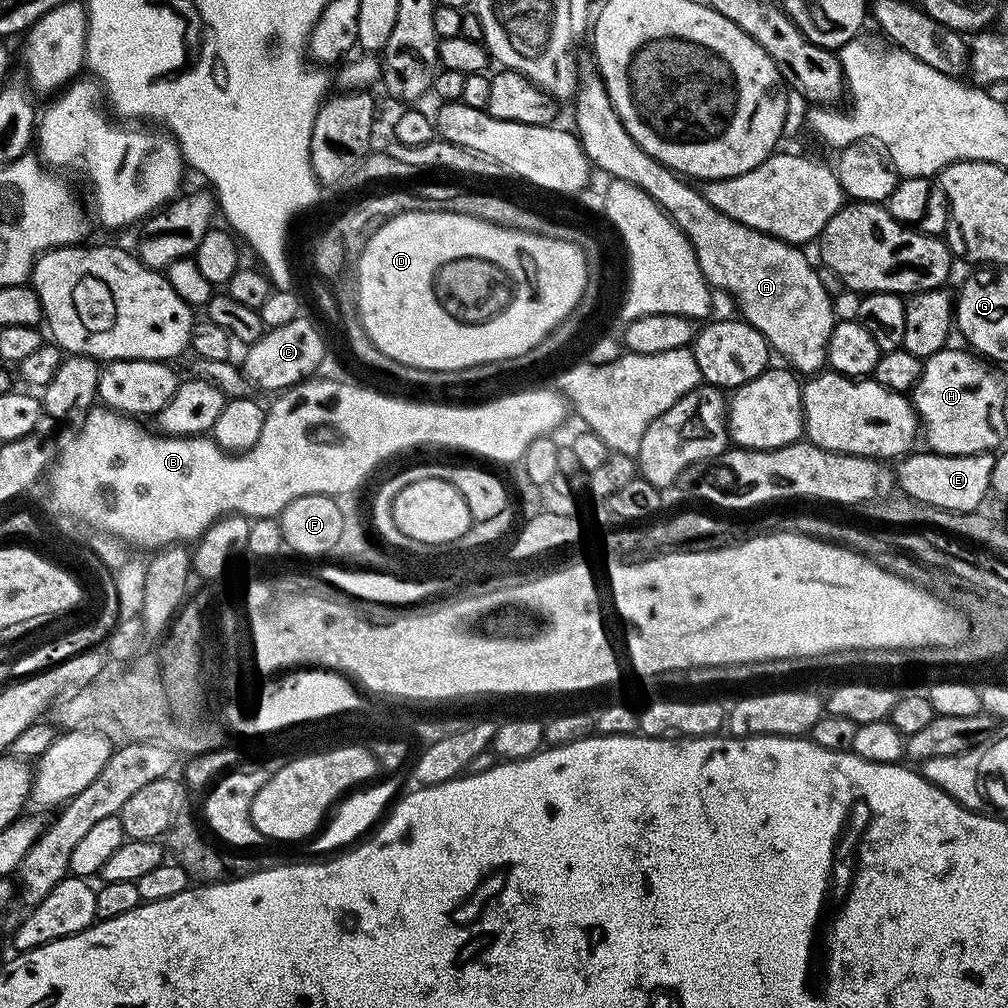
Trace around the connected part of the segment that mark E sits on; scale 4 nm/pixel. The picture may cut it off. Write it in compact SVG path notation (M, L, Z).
M931 450L909 453L899 461L894 476L897 487L907 499L920 501L926 505L938 506L951 512L975 512L992 487L992 471L996 456L992 452L978 455L948 456L938 455Z

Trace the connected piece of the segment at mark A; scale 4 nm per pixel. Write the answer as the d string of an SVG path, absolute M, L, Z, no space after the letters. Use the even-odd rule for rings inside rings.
M595 71L581 75L578 80L579 87L574 97L575 125L574 131L580 138L580 144L593 169L606 171L611 179L622 179L630 182L650 196L659 204L666 215L671 217L673 223L684 232L686 239L692 244L696 252L698 266L709 285L713 289L721 288L729 292L736 299L740 307L739 315L753 324L765 338L767 338L771 351L776 352L797 373L815 374L825 367L828 360L828 344L831 342L832 328L837 324L837 316L833 312L833 297L824 289L818 273L812 269L812 264L803 256L801 249L794 244L787 244L785 240L779 240L768 236L765 232L754 230L750 226L742 226L742 222L734 222L722 210L714 210L710 202L706 202L703 191L693 186L685 177L675 173L664 164L659 164L650 154L646 154L630 138L626 126L618 118L614 106L610 102L610 94L604 88L604 81Z

